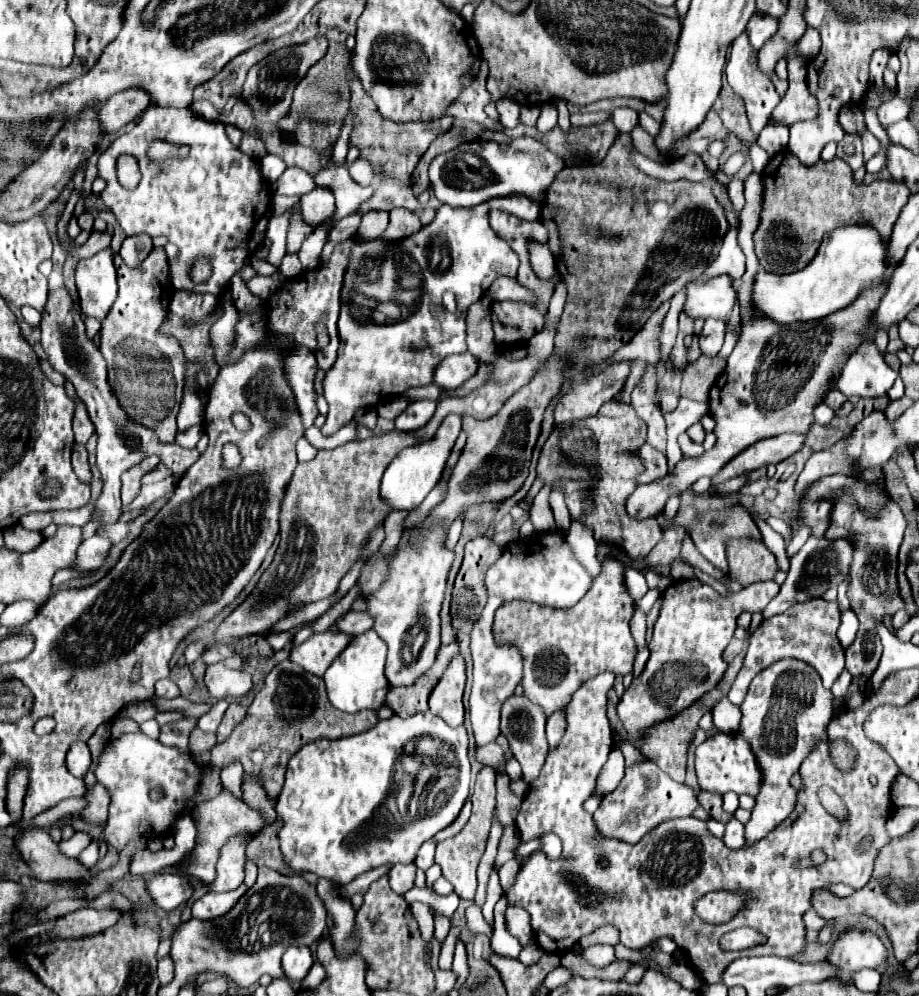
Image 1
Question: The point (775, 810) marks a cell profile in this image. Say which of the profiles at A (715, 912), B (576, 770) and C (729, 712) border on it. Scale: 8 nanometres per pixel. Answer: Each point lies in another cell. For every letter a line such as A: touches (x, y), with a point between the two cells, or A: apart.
A: apart
B: touches (810, 752)
C: touches (740, 718)

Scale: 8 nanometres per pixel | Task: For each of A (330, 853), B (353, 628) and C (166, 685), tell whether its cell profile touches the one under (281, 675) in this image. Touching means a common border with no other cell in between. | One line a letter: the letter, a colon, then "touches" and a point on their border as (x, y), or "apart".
A: touches (314, 741)
B: apart
C: apart

